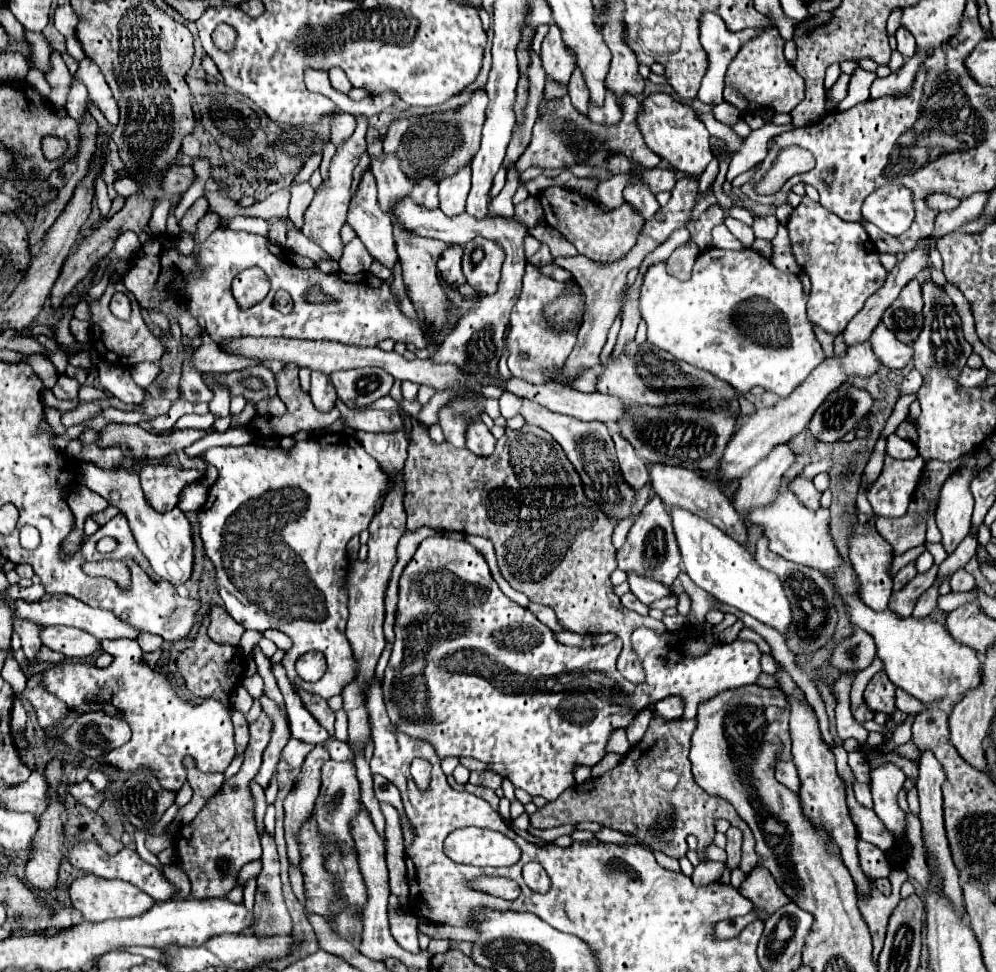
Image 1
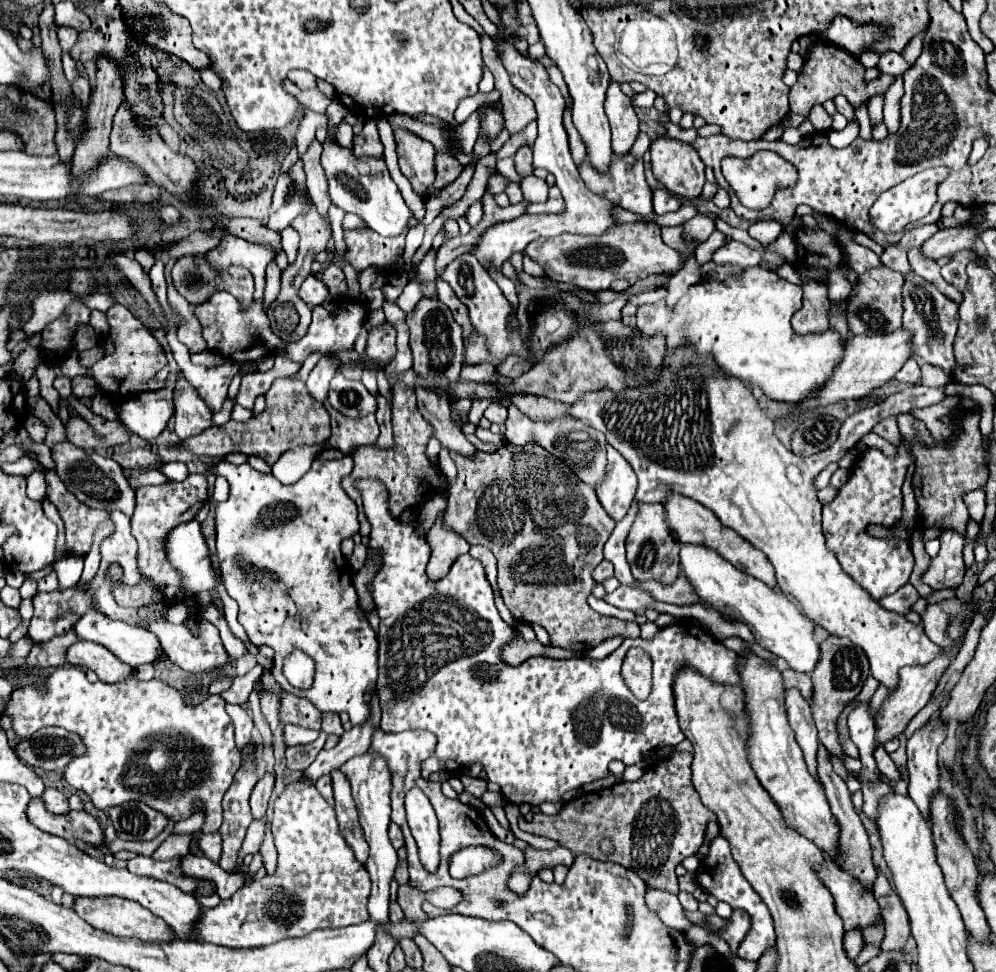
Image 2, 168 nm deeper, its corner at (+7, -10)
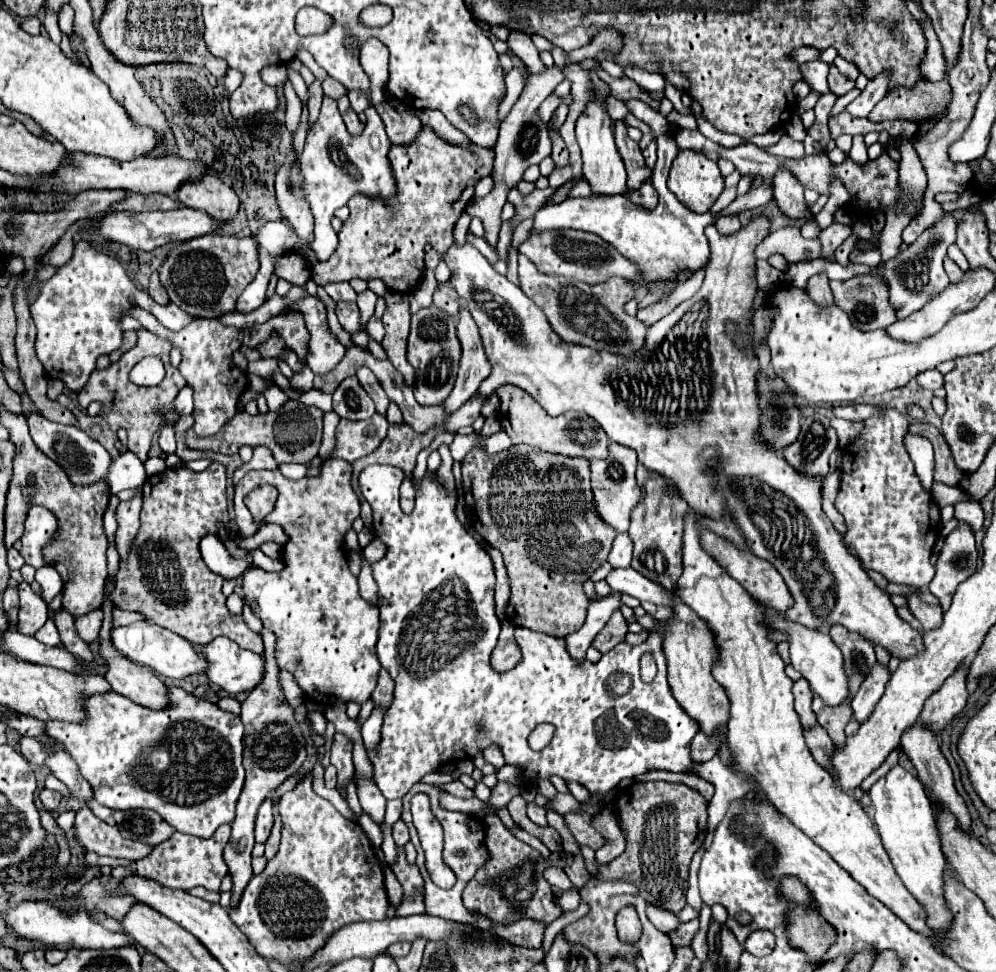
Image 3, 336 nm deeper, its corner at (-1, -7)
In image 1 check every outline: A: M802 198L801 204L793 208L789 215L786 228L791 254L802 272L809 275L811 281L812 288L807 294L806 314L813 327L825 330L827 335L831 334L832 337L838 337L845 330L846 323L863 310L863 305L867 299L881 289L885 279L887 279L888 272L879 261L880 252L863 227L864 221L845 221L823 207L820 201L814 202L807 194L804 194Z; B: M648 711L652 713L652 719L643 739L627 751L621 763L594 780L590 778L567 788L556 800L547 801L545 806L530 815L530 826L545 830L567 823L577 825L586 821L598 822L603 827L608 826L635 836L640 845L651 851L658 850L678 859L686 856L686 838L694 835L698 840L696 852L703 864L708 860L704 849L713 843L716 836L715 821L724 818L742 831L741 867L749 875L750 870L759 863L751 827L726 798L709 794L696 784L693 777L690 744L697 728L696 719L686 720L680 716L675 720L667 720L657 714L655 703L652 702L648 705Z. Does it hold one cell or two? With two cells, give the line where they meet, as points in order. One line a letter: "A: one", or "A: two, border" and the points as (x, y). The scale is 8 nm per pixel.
A: one
B: one

